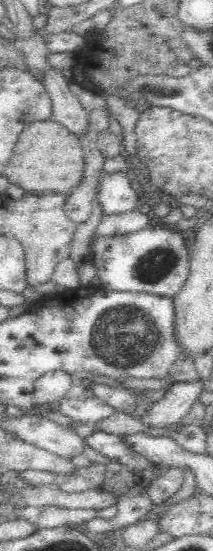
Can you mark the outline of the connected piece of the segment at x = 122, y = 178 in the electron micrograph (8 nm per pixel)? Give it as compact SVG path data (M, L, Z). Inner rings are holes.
M124 170L103 173L96 192L97 201L101 204L104 213L134 209L139 198L136 190L132 188L129 173Z

